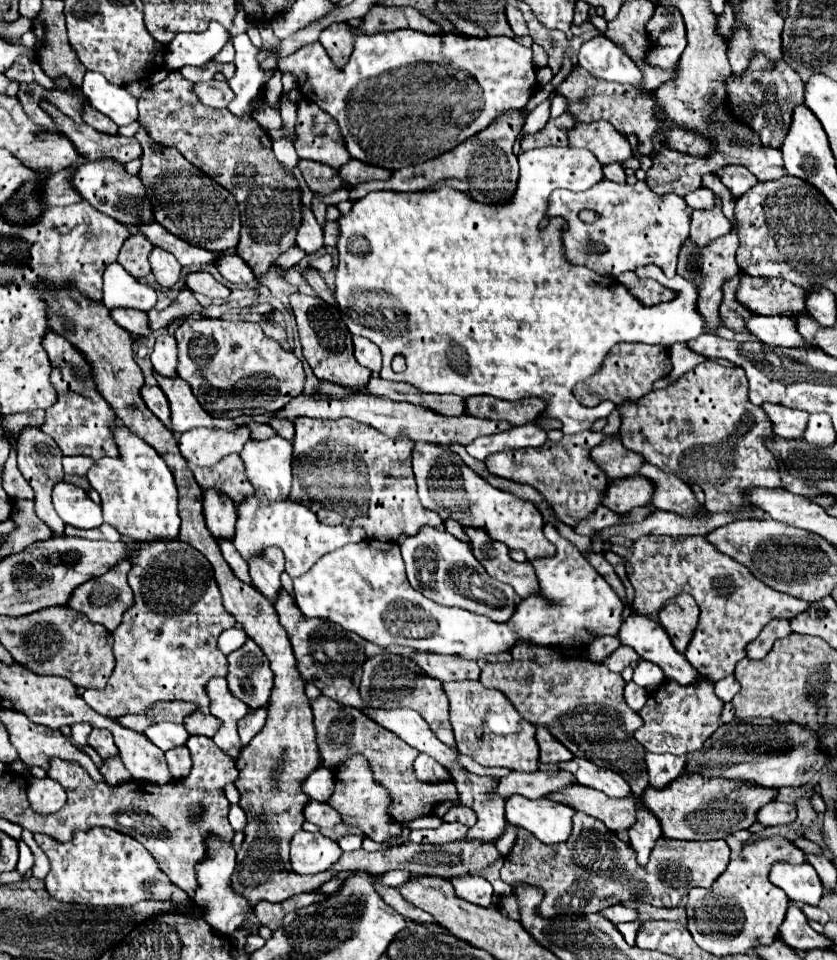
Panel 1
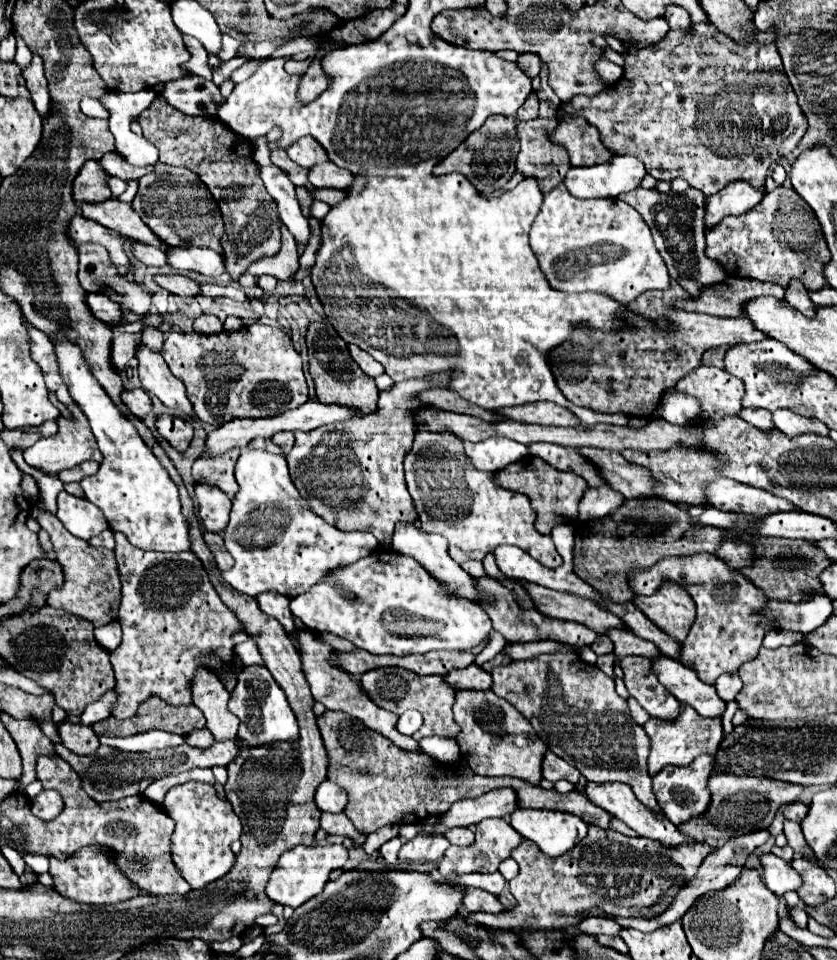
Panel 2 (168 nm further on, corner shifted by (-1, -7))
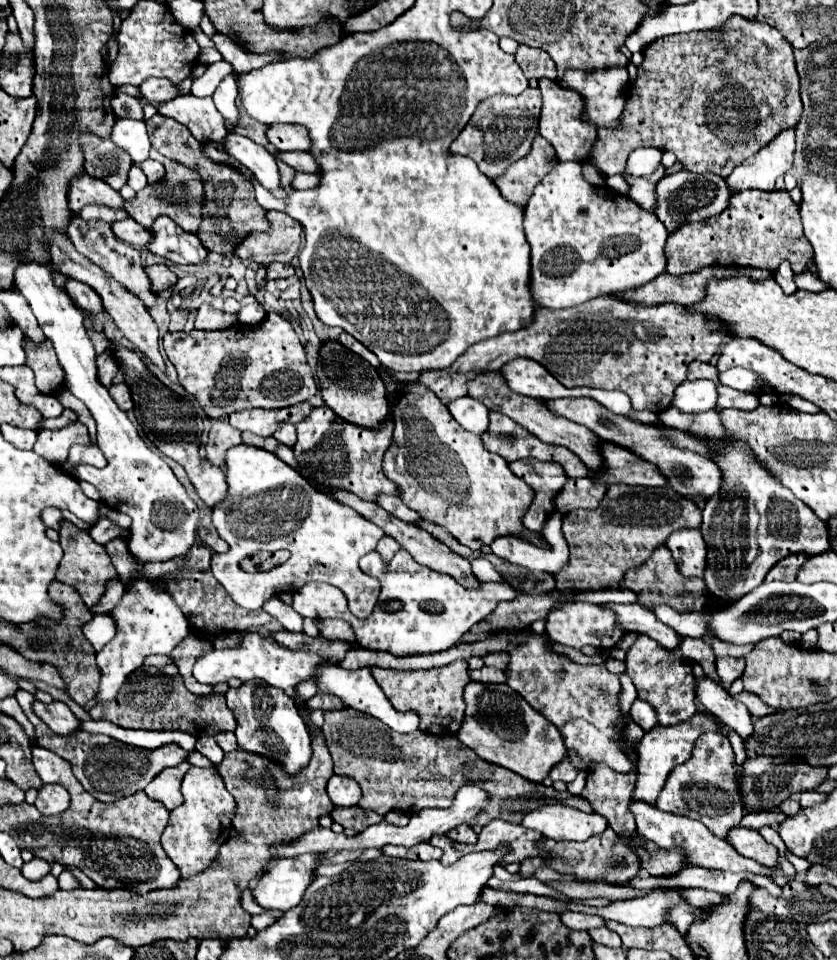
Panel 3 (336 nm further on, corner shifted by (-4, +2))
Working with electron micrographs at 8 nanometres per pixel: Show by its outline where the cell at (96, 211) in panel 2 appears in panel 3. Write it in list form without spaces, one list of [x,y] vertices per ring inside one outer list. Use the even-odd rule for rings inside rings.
[[[82,175],[80,179],[72,181],[72,187],[68,191],[68,203],[74,213],[78,213],[84,205],[104,205],[112,209],[126,209],[126,199],[122,195],[108,187],[108,183],[100,179],[92,179],[90,175]]]

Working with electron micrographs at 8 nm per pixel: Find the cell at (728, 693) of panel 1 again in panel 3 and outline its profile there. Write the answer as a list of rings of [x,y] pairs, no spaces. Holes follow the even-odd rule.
[[[718,659],[716,661],[716,667],[718,667],[718,677],[722,681],[722,685],[728,689],[736,679],[742,677],[742,671],[744,671],[744,659]]]

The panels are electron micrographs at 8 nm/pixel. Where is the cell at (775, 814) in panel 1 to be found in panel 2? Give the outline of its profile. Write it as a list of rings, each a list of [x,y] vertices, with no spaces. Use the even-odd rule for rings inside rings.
[[[795,802],[795,804],[789,804],[789,806],[785,806],[783,808],[783,814],[785,814],[785,818],[787,820],[793,820],[793,822],[801,822],[807,813],[809,808],[805,806],[805,804],[801,804],[801,802]]]

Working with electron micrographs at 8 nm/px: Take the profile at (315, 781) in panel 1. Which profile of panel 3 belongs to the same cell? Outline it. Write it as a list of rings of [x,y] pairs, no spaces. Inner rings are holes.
[[[332,775],[328,781],[328,797],[332,799],[332,803],[336,807],[352,807],[358,805],[360,801],[360,785],[350,779],[350,777],[342,777],[342,775]]]

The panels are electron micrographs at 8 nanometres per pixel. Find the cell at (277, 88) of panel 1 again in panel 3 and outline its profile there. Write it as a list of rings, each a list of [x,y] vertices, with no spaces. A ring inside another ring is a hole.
[[[278,161],[278,167],[280,167],[280,173],[282,173],[282,187],[284,187],[284,191],[292,193],[294,191],[292,189],[292,179],[294,179],[296,171],[292,171],[292,167],[288,167],[288,165],[282,165],[282,161]]]

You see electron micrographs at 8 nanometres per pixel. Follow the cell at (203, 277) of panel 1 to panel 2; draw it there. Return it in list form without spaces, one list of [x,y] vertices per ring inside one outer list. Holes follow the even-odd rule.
[[[155,274],[153,276],[155,284],[165,288],[167,292],[171,294],[177,294],[177,296],[185,296],[185,298],[193,298],[197,296],[197,290],[199,290],[199,284],[187,276],[177,276],[177,274]]]

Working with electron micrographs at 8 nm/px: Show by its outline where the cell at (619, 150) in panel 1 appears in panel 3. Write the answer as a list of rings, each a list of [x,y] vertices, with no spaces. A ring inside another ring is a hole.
[[[540,79],[538,87],[542,89],[542,113],[540,113],[540,123],[538,123],[538,133],[556,149],[556,155],[560,161],[586,161],[590,157],[592,145],[596,143],[596,127],[588,121],[582,119],[584,115],[584,99],[580,93],[562,89],[558,81],[552,79]]]

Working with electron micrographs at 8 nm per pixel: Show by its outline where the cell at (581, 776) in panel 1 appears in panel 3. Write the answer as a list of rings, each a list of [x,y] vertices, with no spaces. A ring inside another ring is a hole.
[[[638,799],[630,801],[630,811],[636,819],[636,831],[640,835],[644,835],[646,839],[652,839],[662,849],[680,849],[690,865],[706,867],[706,869],[722,869],[722,871],[730,871],[730,873],[740,873],[740,871],[750,871],[750,873],[760,873],[760,875],[772,875],[774,873],[774,869],[760,867],[756,861],[736,853],[732,847],[728,847],[728,843],[724,839],[718,839],[700,821],[694,821],[690,817],[684,817],[684,815],[674,815],[674,813],[660,811],[652,803],[638,801]]]

